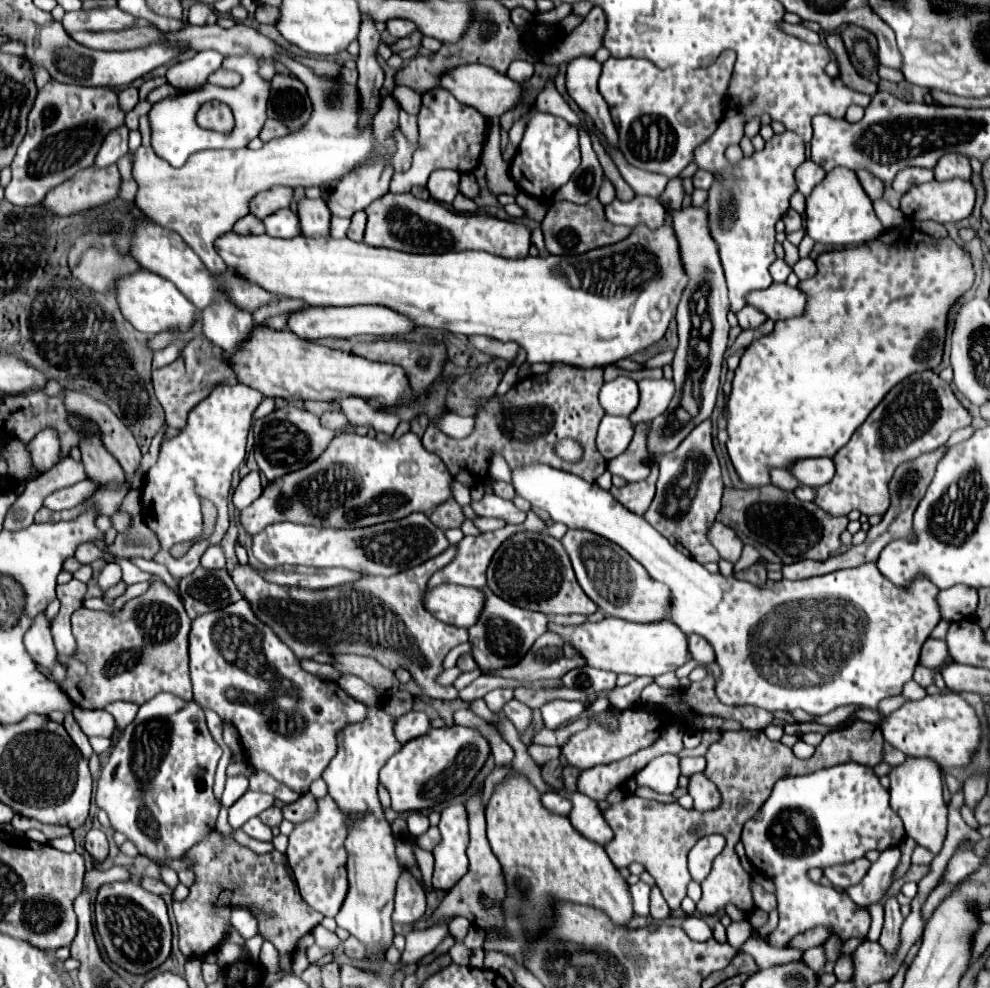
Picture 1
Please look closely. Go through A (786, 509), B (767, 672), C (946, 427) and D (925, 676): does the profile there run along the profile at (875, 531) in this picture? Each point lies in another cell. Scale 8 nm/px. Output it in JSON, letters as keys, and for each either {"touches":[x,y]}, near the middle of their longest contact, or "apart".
{"A":{"touches":[812,559]},"B":{"touches":[829,572]},"C":{"touches":[895,471]},"D":"apart"}

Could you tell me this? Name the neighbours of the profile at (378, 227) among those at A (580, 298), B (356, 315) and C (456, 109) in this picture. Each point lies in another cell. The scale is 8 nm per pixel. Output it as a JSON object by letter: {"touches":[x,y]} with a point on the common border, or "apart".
{"A":{"touches":[444,252]},"B":"apart","C":{"touches":[399,192]}}

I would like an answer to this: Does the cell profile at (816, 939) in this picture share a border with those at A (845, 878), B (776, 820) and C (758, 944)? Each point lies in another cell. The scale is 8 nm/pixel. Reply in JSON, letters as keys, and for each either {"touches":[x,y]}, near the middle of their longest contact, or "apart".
{"A":"apart","B":{"touches":[810,929]},"C":{"touches":[794,948]}}

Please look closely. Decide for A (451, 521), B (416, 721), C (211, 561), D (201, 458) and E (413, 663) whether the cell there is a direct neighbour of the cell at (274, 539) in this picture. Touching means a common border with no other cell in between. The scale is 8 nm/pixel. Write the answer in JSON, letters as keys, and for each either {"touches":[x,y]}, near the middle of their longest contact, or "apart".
{"A":{"touches":[435,524]},"B":"apart","C":"apart","D":"apart","E":{"touches":[406,568]}}

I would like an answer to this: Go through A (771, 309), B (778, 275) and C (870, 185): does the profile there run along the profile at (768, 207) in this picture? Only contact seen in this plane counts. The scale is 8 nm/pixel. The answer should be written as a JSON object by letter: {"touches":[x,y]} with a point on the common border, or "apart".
{"A":{"touches":[755,289]},"B":{"touches":[769,271]},"C":"apart"}

